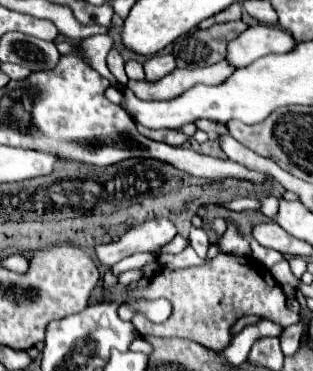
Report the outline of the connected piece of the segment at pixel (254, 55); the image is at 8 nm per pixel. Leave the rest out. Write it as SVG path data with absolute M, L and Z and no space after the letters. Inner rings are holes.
M254 25L230 41L224 61L234 69L248 67L256 59L272 53L286 53L296 45L296 39L280 27Z

